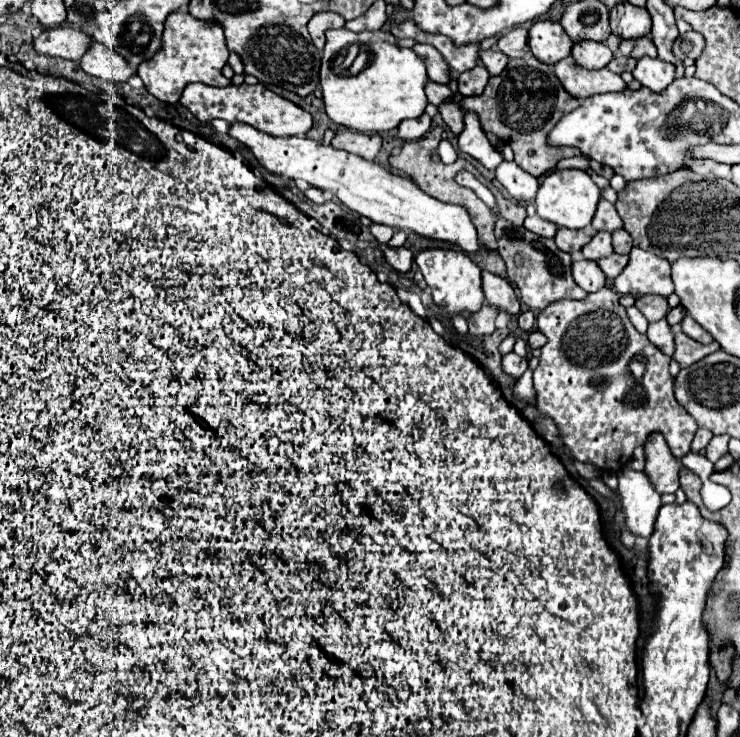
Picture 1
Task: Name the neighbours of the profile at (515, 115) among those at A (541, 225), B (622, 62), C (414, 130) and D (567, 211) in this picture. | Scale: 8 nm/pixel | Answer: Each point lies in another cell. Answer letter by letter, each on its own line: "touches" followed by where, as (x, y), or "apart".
A: apart
B: apart
C: apart
D: touches (546, 173)

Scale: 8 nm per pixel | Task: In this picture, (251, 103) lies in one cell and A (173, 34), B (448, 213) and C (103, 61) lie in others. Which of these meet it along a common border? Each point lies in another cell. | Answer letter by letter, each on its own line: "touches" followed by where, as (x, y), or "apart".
A: touches (201, 83)
B: touches (266, 131)
C: apart

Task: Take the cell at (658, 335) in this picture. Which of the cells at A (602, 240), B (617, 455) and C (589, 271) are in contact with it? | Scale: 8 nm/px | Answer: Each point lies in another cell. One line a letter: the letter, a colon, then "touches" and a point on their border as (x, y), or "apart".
A: apart
B: touches (657, 347)
C: apart

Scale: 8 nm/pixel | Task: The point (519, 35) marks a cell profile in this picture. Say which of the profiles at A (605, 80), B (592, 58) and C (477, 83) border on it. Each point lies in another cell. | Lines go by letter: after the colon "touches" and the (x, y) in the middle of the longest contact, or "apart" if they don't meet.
A: apart
B: apart
C: apart

